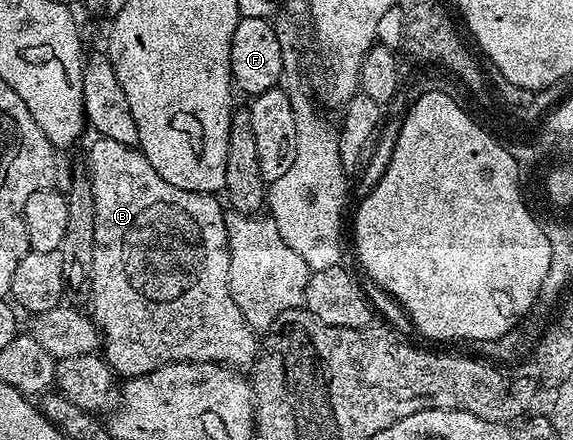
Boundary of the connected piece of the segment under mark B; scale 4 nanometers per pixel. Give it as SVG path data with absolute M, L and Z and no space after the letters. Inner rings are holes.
M96 136L94 140L91 150L87 153L87 169L85 169L86 176L91 179L93 203L95 204L95 226L93 227L95 246L93 247L93 267L91 268L89 294L91 309L89 308L89 313L100 331L101 356L107 362L107 366L123 379L140 377L157 367L168 365L171 361L213 361L226 363L231 367L254 366L257 356L257 333L251 328L245 315L241 315L241 307L237 307L231 294L227 219L220 198L214 193L194 193L173 187L173 183L165 183L165 179L161 179L161 175L157 175L157 171L153 171L149 159L145 159L145 155L138 148L125 143L117 143L117 139L108 137Z

